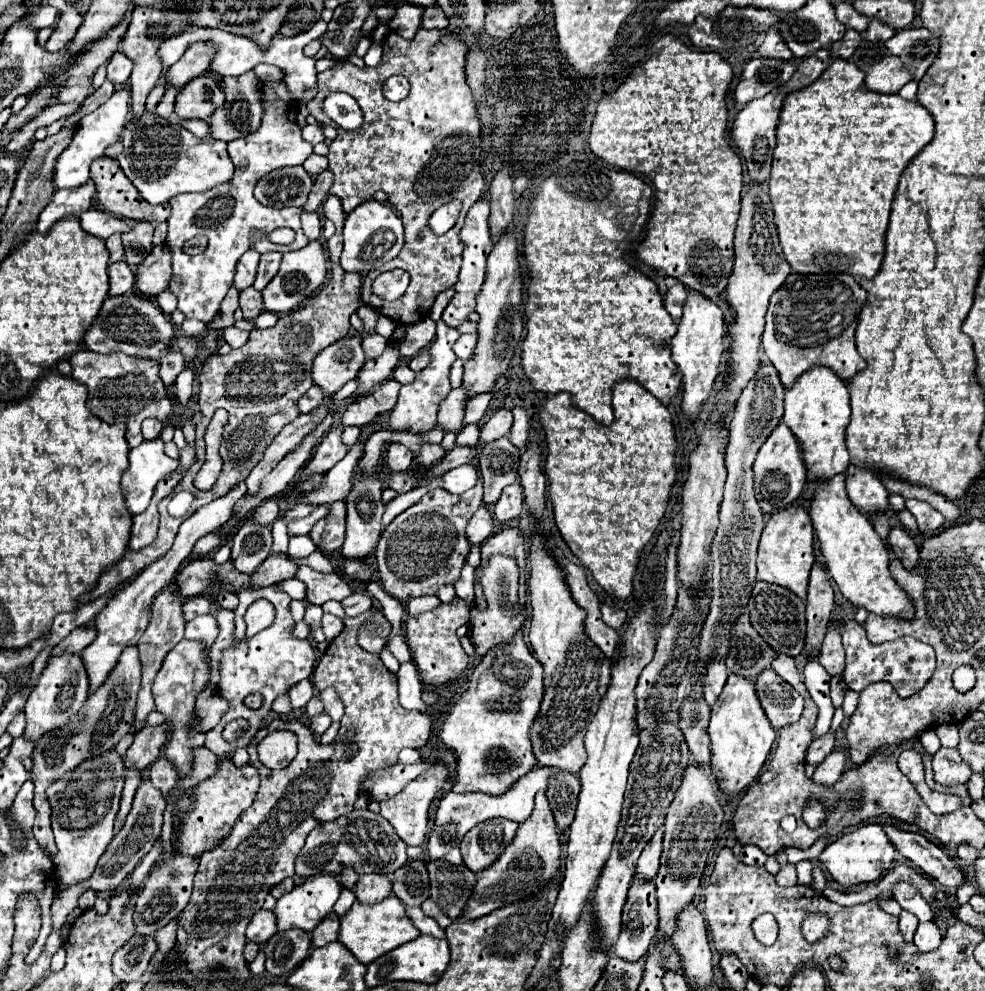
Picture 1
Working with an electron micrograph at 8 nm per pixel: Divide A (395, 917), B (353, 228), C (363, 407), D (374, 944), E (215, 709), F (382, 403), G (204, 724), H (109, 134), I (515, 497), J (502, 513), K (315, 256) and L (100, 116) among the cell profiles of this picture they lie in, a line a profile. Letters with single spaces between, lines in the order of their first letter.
A D
B
C F
E G
H L
I J
K

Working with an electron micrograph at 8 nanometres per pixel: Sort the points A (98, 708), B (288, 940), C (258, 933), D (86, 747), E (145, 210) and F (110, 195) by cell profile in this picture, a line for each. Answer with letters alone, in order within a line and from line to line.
A D
B
C
E F

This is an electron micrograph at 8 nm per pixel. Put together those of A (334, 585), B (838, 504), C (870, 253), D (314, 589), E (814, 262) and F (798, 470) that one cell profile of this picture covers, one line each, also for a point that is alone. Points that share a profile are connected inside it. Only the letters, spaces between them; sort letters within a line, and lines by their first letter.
A D
B
C E
F

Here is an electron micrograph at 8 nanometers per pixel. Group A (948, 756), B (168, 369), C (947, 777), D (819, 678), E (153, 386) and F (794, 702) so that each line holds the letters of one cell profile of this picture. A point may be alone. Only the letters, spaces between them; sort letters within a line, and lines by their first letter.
A C
B
D
E
F

